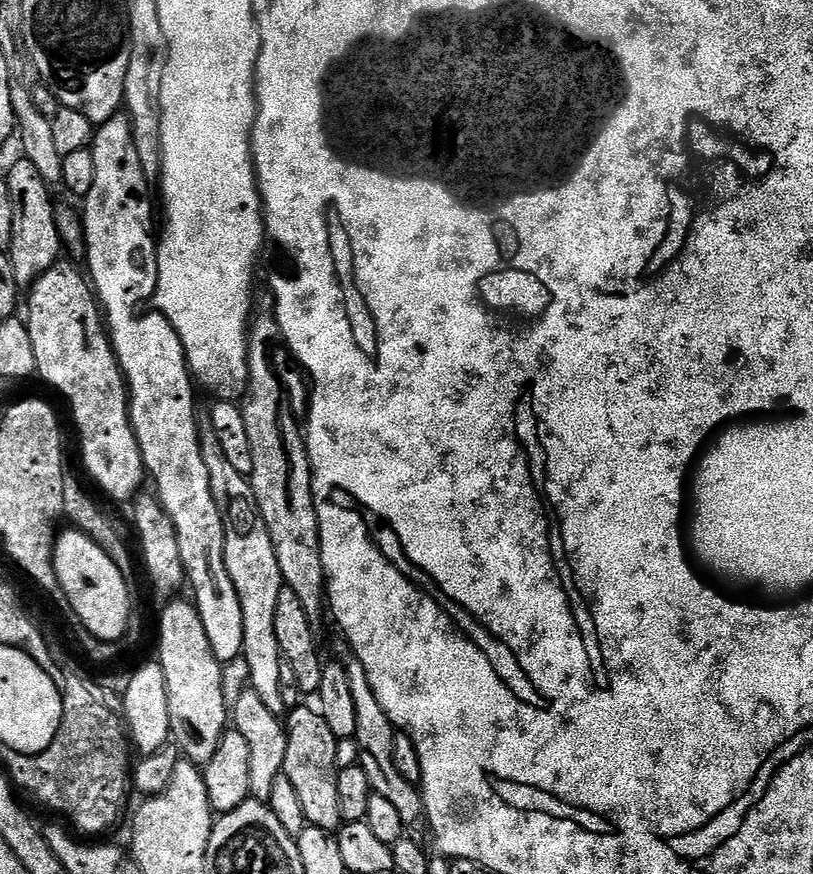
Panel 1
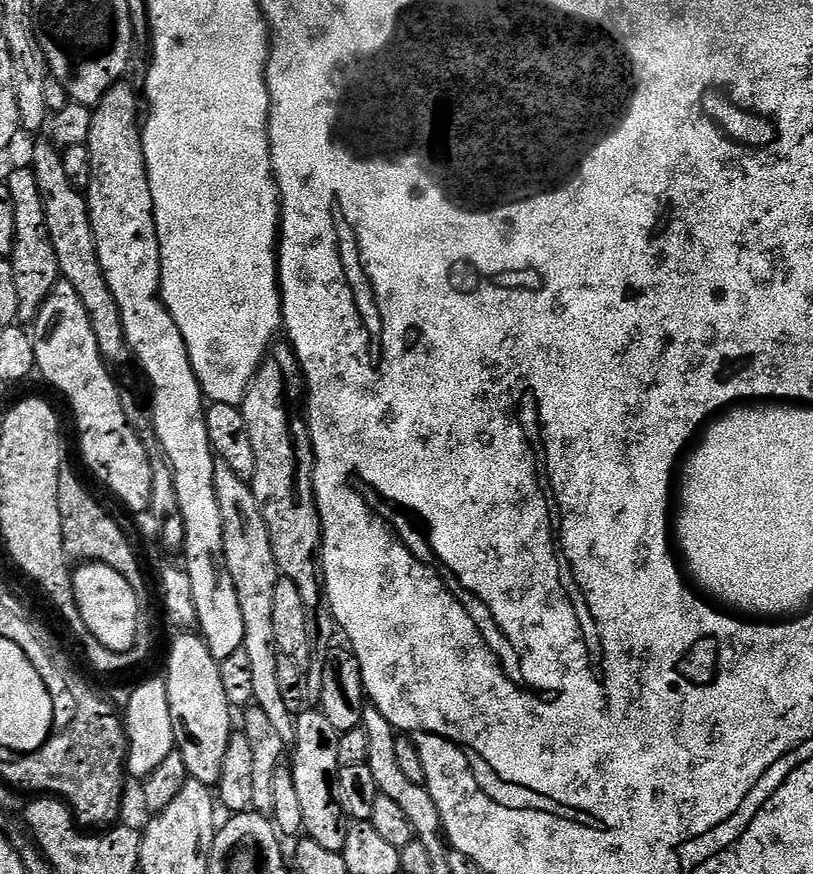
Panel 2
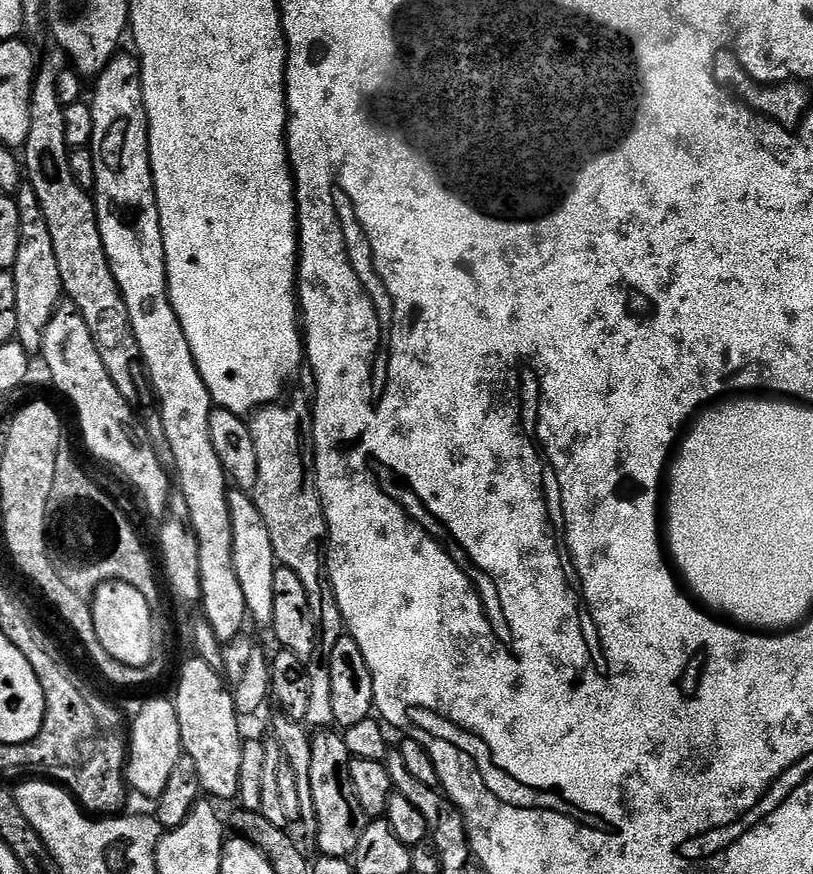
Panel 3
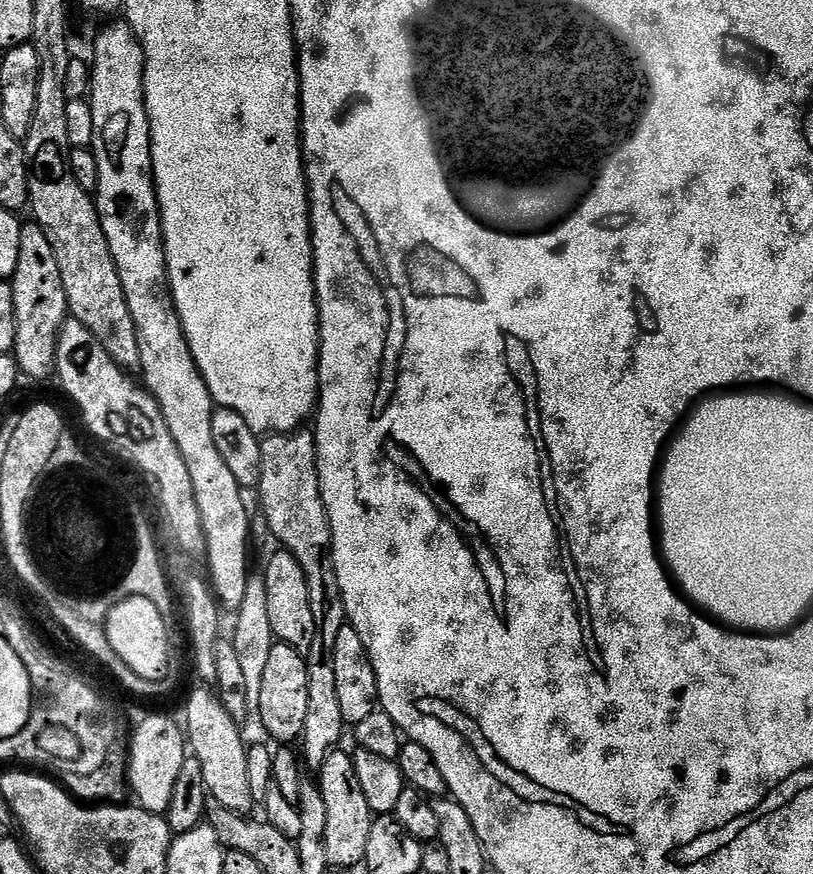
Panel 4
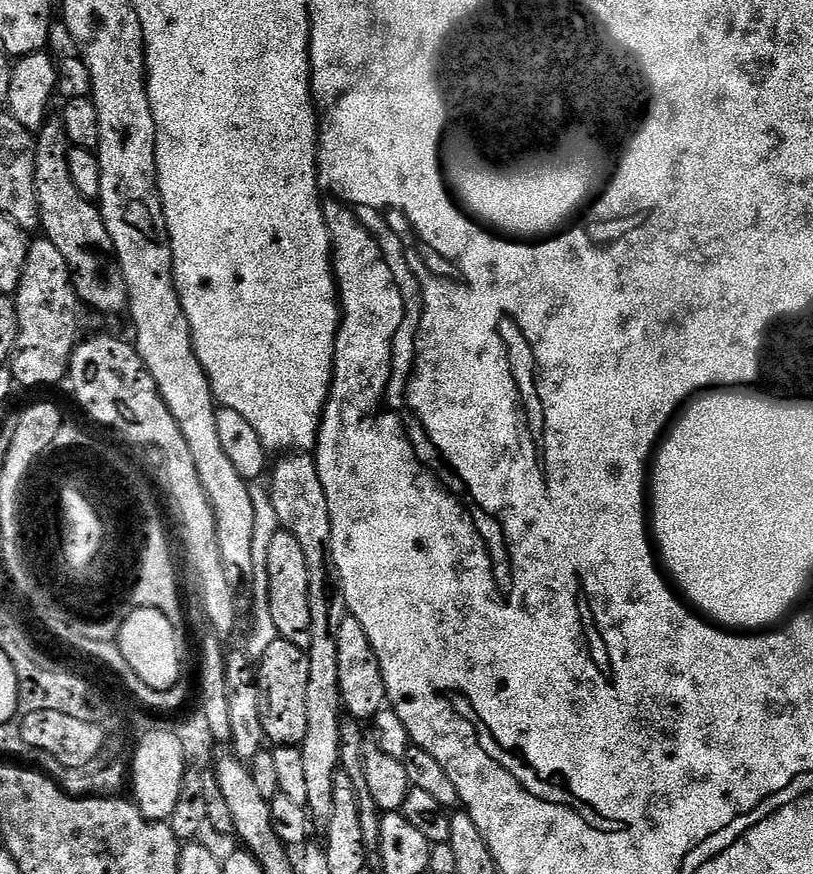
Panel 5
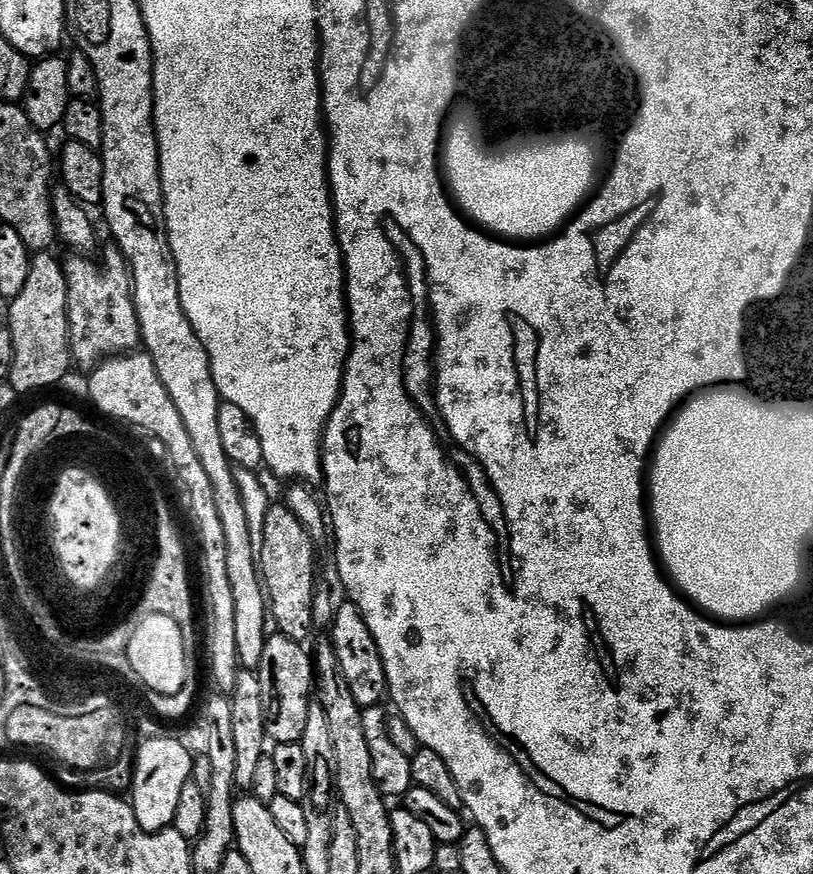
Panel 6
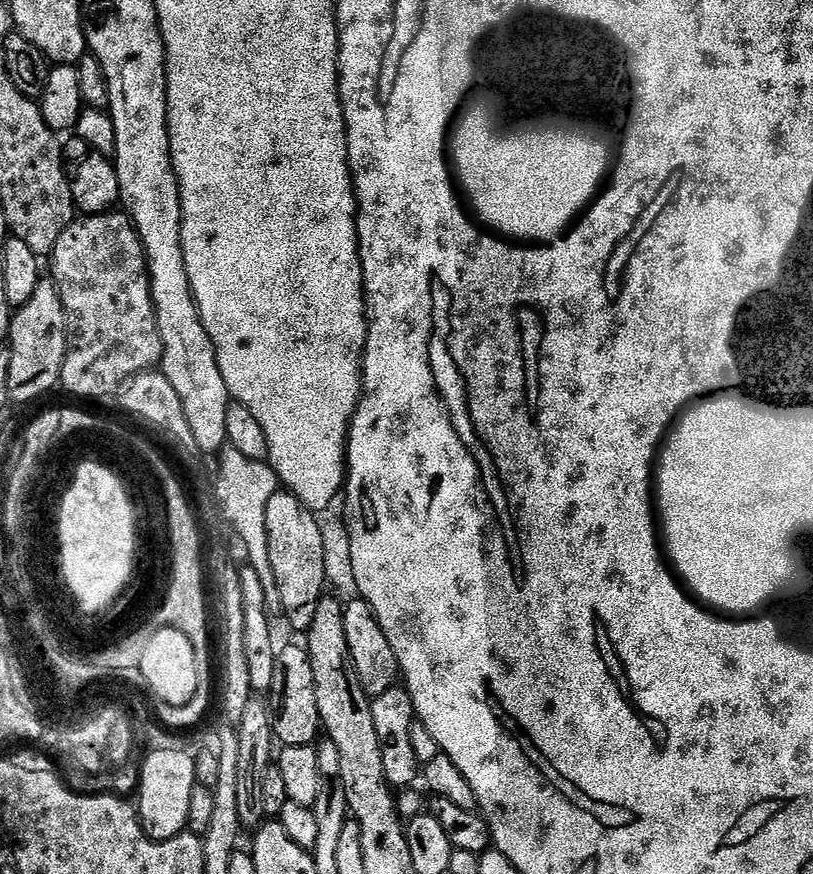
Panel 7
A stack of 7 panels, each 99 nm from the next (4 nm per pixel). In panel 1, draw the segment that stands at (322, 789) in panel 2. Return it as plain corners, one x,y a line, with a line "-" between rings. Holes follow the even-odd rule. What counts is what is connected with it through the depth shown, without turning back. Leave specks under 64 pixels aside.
315,707
296,708
291,712
292,709
286,716
288,741
286,742
286,762
282,774
286,778
290,778
299,800
302,801
302,814
306,814
308,823
327,832
339,833
344,819
342,818
342,805
338,803
340,769
336,766
336,735
334,730
330,730
330,726
326,726
326,718

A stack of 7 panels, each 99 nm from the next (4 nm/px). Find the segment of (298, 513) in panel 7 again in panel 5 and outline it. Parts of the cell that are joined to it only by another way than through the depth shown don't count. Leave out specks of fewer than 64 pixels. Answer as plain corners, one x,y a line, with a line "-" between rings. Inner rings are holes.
283,530
270,541
270,559
266,566
270,574
270,615
274,617
277,637
307,650
310,646
310,574
306,570
306,557
294,534

